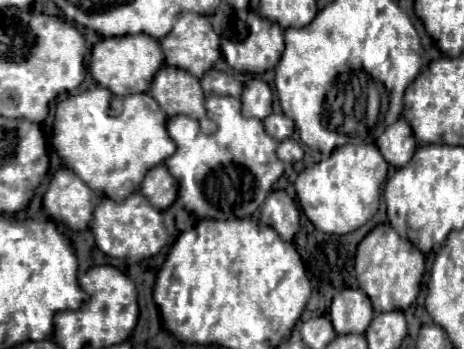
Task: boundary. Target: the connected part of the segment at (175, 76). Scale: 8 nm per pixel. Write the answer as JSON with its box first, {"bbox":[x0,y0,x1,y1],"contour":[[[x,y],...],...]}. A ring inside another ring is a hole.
{"bbox":[150,66,204,118],"contour":[[[162,66],[152,82],[150,94],[158,100],[160,108],[172,118],[186,114],[190,118],[204,118],[204,92],[200,82],[186,70]]]}

